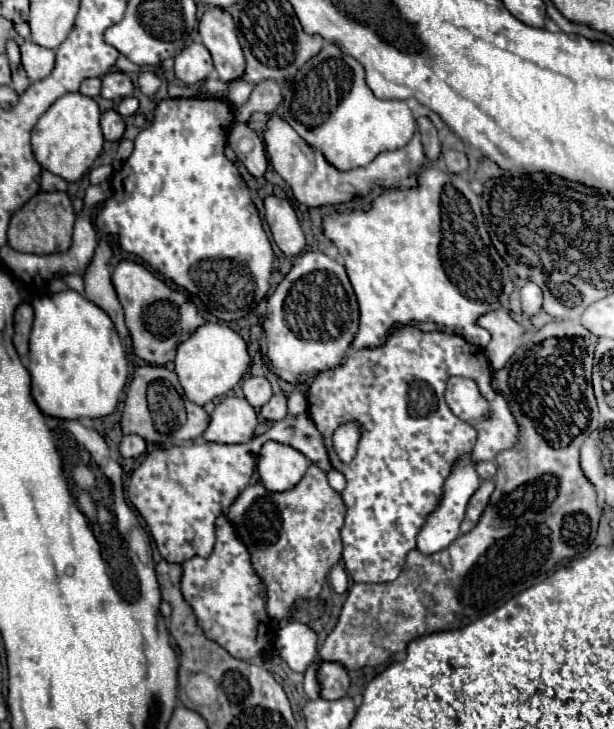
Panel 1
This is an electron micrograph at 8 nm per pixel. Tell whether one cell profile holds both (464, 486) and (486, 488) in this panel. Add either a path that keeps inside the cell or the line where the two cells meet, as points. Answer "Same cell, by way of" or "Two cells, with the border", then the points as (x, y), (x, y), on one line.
Two cells, with the border (461, 534), (460, 524), (466, 515), (468, 502), (472, 494), (480, 487), (481, 480)

